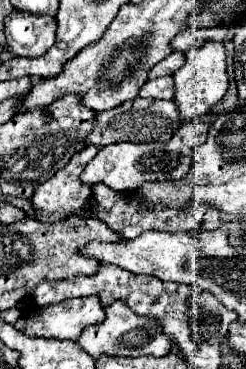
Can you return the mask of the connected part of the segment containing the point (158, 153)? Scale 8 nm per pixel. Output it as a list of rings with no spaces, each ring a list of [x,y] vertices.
[[[198,119],[196,123],[186,123],[168,141],[156,141],[156,143],[148,143],[148,145],[140,145],[140,143],[108,145],[98,151],[98,155],[92,159],[92,163],[88,163],[88,167],[80,179],[88,185],[106,183],[110,189],[116,189],[116,191],[136,191],[146,181],[182,179],[190,171],[192,155],[194,155],[196,147],[200,147],[206,141],[206,133],[200,129],[196,131],[194,129],[196,125],[206,125],[206,123],[202,119]]]

